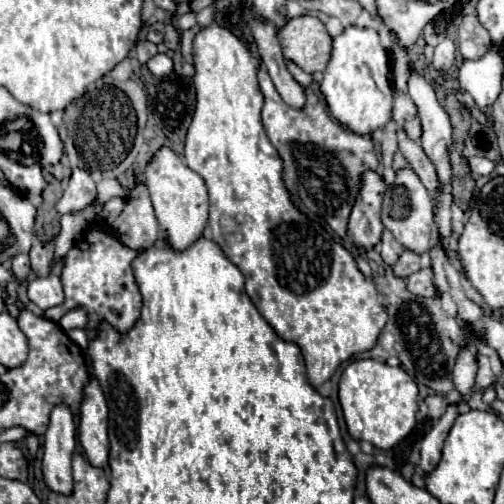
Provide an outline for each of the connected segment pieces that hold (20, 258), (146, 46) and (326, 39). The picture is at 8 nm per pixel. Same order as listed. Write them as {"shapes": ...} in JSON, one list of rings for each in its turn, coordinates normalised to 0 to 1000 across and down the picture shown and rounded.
{"shapes":[[[[52,500],[32,504],[24,512],[24,540],[36,552],[36,560],[44,560],[44,556],[52,556],[60,548],[60,520],[56,520],[56,504]]],[[[294,79],[270,87],[270,115],[278,127],[290,127],[302,111],[310,111],[310,87],[302,87]]],[[[595,32],[595,36],[571,40],[563,56],[556,60],[556,71],[563,79],[575,79],[579,60],[587,60],[591,71],[595,63],[603,63],[603,143],[611,147],[643,143],[655,119],[655,99],[659,99],[659,75],[647,63],[643,48],[631,36]]]]}

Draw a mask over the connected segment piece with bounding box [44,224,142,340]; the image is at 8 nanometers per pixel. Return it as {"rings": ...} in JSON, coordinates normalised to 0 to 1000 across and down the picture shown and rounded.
{"rings":[[[187,444],[187,452],[171,464],[171,476],[159,476],[127,512],[127,532],[119,548],[131,583],[127,603],[95,611],[87,627],[103,639],[115,639],[131,619],[163,611],[175,623],[175,643],[167,651],[175,675],[187,675],[198,663],[202,639],[214,639],[234,663],[254,663],[254,655],[270,643],[282,607],[262,528],[270,508],[274,500],[246,488],[222,460],[202,456],[194,444]]]}

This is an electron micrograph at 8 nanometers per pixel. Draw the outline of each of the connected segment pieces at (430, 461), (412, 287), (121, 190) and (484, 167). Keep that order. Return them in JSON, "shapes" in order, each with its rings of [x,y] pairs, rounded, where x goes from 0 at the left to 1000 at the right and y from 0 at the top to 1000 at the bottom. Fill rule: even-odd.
{"shapes":[[[[897,802],[885,821],[857,845],[857,853],[837,869],[833,877],[833,913],[829,913],[829,929],[837,933],[837,940],[853,940],[877,905],[877,881],[881,869],[889,865],[889,853],[897,849],[897,837],[909,825],[909,802]]],[[[837,532],[821,544],[813,544],[806,552],[806,567],[817,583],[825,587],[865,587],[865,571],[861,571],[861,560],[857,560],[857,536],[853,532]]],[[[202,357],[194,361],[194,401],[214,401],[218,393],[226,389],[254,389],[258,385],[258,373],[242,369],[234,357]]],[[[937,310],[929,313],[929,325],[933,325],[933,337],[937,337],[937,349],[948,353],[948,349],[968,349],[976,337],[980,337],[980,321],[972,321],[968,313],[956,313],[956,310]]]]}

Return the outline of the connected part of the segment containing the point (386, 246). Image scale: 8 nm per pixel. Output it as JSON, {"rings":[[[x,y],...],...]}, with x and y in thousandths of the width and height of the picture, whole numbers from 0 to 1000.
{"rings":[[[762,456],[758,464],[758,480],[754,480],[754,504],[758,504],[758,516],[770,524],[770,528],[782,528],[794,512],[794,504],[802,500],[802,488],[786,480],[786,472],[778,468],[774,456]]]}

